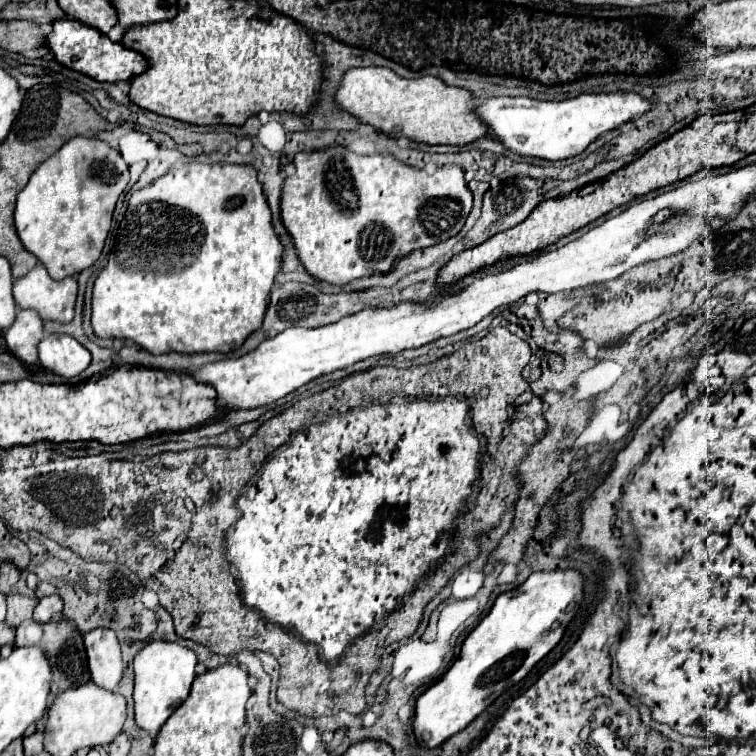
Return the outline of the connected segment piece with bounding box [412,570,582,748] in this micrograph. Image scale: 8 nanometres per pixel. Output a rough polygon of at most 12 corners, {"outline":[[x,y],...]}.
{"outline":[[578,570],[534,572],[414,708],[420,748],[464,730],[562,638]]}

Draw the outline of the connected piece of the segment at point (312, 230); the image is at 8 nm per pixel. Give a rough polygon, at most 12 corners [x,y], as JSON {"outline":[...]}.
{"outline":[[298,152],[280,216],[318,280],[456,236],[460,166]]}

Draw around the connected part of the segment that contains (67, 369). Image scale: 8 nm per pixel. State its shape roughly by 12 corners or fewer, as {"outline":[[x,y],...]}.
{"outline":[[68,334],[46,336],[42,366],[64,378],[90,364],[90,352]]}

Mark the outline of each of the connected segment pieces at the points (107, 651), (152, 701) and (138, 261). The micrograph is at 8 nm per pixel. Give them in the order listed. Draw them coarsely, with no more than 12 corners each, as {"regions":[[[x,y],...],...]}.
{"regions":[[[108,628],[86,634],[88,668],[96,686],[114,690],[122,654]],[[148,642],[134,658],[136,724],[156,734],[188,698],[196,654]],[[252,166],[134,192],[98,338],[232,352],[284,246]]]}

